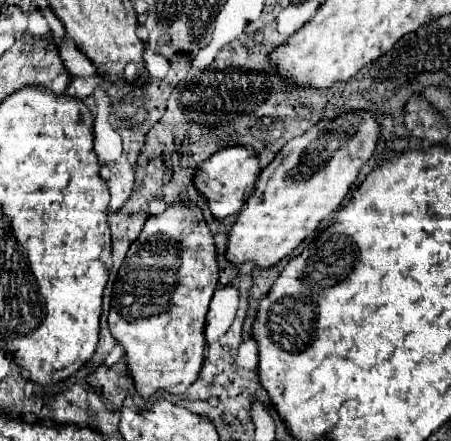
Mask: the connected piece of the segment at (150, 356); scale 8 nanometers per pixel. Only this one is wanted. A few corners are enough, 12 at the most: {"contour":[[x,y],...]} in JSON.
{"contour":[[202,212],[150,216],[110,334],[136,392],[198,378],[218,282]]}

